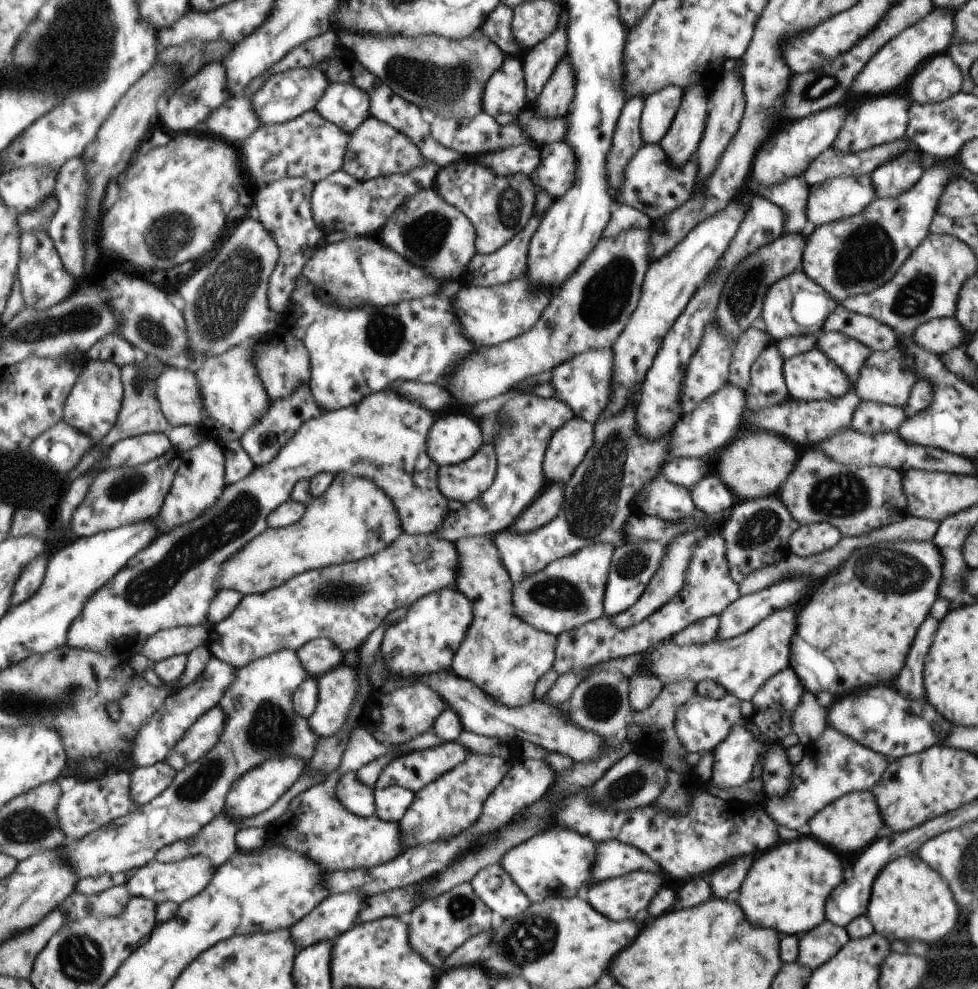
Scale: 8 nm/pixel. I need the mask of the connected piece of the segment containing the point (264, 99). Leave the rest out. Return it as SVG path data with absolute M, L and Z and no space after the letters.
M320 67L296 68L275 73L267 78L262 87L250 96L253 112L263 125L283 124L311 110L329 86L328 78Z

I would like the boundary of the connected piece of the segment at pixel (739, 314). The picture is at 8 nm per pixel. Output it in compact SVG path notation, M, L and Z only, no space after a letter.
M808 231L804 235L800 233L781 235L777 240L759 247L746 256L739 264L736 264L732 273L726 278L713 320L733 338L733 344L737 341L737 337L751 328L754 320L761 316L769 289L782 278L803 269L802 258L807 244L806 235Z

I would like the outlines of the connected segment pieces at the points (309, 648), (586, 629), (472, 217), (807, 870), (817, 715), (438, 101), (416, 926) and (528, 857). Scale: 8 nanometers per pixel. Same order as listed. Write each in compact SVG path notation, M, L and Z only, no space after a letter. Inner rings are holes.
M326 638L304 644L296 657L302 669L312 678L318 678L342 664L344 654Z
M714 530L705 538L698 540L693 546L692 555L684 574L683 586L680 592L670 599L667 604L658 608L651 616L648 616L639 624L626 629L616 629L606 616L596 621L588 622L580 628L571 632L564 632L557 637L555 647L555 660L553 670L560 676L569 671L591 671L594 665L603 661L608 661L617 657L626 657L629 655L644 653L648 649L674 637L683 632L690 624L703 620L710 616L722 615L730 604L733 604L739 597L739 585L732 579L730 568L728 567L726 544L720 531Z
M469 157L441 168L434 177L434 189L440 197L458 208L475 229L475 250L492 253L509 242L534 216L536 190L525 175L495 176Z
M807 832L792 840L777 844L754 860L740 888L738 904L750 922L764 924L784 934L802 936L827 921L825 905L830 894L844 879L844 868L838 854Z
M805 690L802 701L793 715L793 732L803 746L816 741L828 726L828 709L820 706L817 697Z
M346 30L338 34L340 43L356 60L378 76L390 90L403 100L432 111L436 117L470 119L483 112L482 96L490 76L504 63L506 55L481 32L459 40L434 34L416 38L388 36L374 38Z
M463 883L434 899L422 901L408 914L409 942L412 949L436 970L444 968L446 960L471 937L491 930L492 910L479 900L472 886Z
M562 825L547 827L544 831L525 842L518 844L509 852L506 852L499 866L507 876L524 892L531 903L538 903L547 897L579 897L593 884L590 877L591 865L595 860L595 844L589 837L576 831L567 829Z

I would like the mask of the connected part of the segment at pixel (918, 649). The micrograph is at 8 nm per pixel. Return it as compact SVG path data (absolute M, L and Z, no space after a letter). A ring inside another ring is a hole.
M931 615L926 616L920 629L915 635L913 644L906 660L906 666L902 668L900 675L892 682L898 692L906 692L910 699L925 698L924 670L928 650L934 643L934 636L938 630L939 621ZM922 696L922 698L920 698Z

